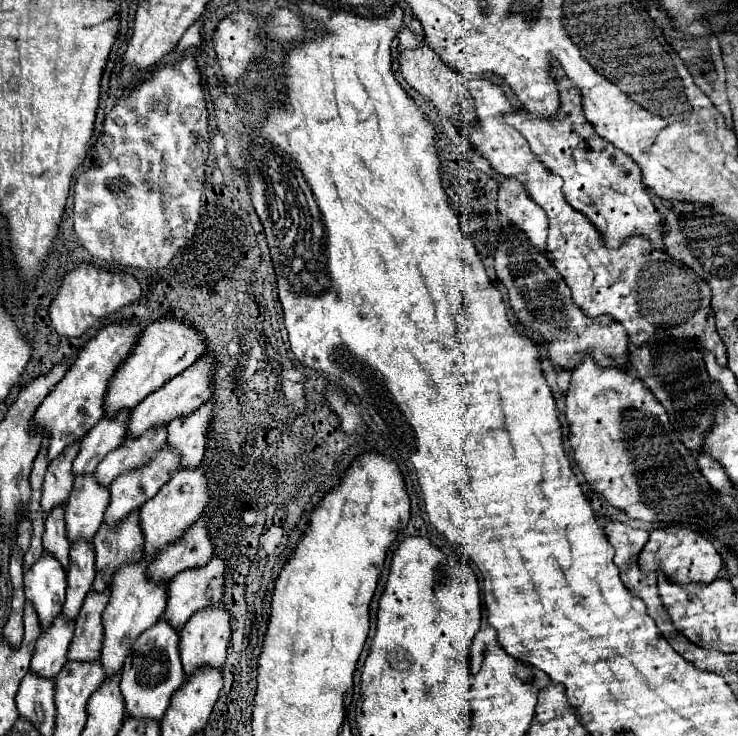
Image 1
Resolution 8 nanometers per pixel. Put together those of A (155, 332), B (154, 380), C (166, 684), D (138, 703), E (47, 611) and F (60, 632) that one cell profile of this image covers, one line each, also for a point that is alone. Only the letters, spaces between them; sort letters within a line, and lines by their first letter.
A B
C D
E
F

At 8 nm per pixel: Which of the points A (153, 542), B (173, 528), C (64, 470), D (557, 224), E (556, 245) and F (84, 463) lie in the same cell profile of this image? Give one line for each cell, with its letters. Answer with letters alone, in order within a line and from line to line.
A B
C
D E
F

